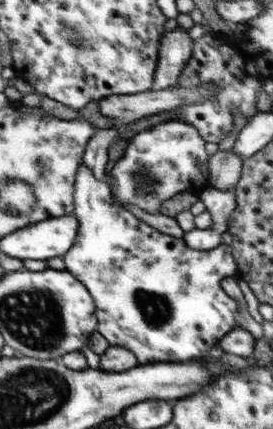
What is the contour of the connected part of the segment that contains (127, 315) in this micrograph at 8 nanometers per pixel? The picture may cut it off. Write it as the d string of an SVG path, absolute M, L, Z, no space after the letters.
M86 164L79 168L78 182L75 183L75 201L76 201L76 217L80 222L80 238L77 238L76 248L71 248L72 252L68 252L68 256L64 256L64 263L66 267L64 270L72 273L72 276L78 277L80 281L90 290L92 296L95 298L97 305L97 316L99 318L98 331L110 344L114 346L122 346L122 348L128 348L136 354L140 365L160 363L160 362L182 362L184 360L196 360L198 358L206 359L210 354L210 348L222 339L224 335L227 335L232 329L234 329L234 308L236 308L236 302L234 298L230 298L222 288L220 288L220 282L226 276L237 275L237 264L235 257L232 255L232 251L229 244L219 244L212 250L196 250L188 248L186 241L183 238L176 238L168 234L162 234L158 232L156 228L146 224L144 221L138 219L137 216L132 214L128 209L124 208L118 200L116 200L114 193L105 181L99 180L95 173L92 172Z

